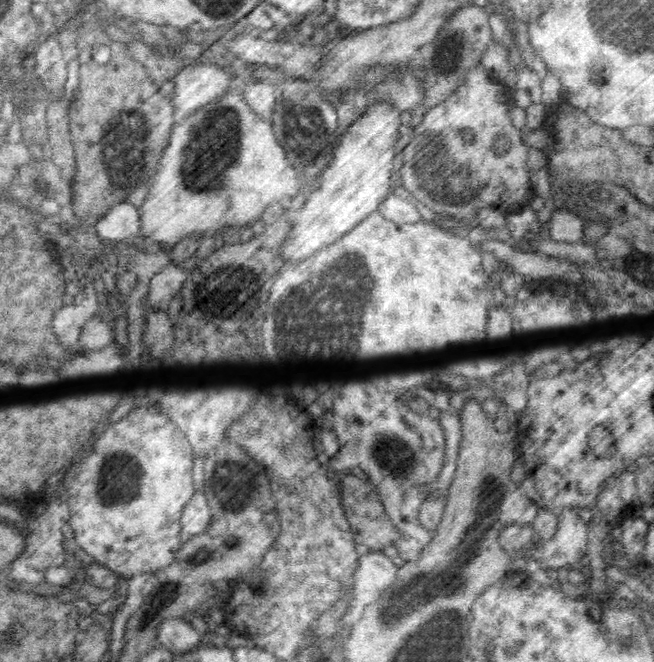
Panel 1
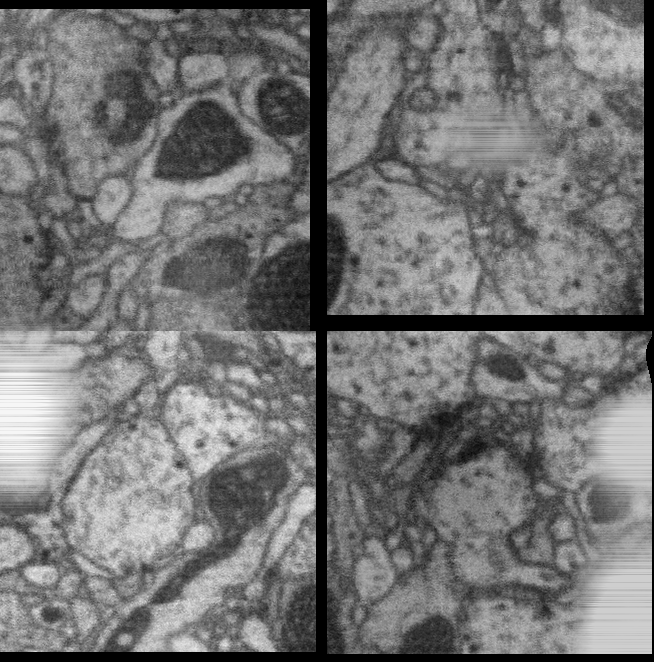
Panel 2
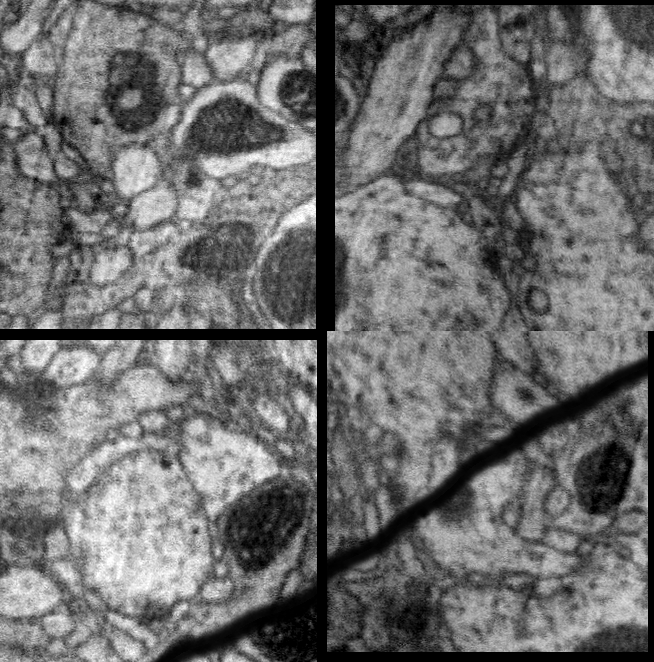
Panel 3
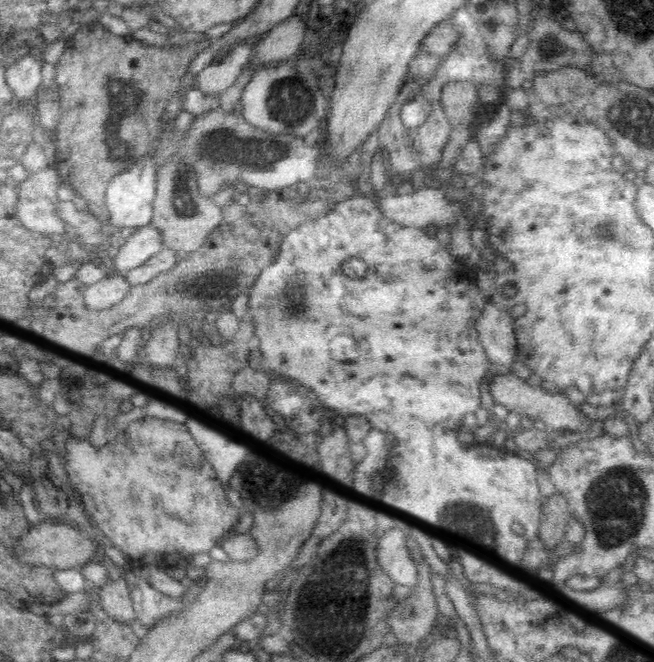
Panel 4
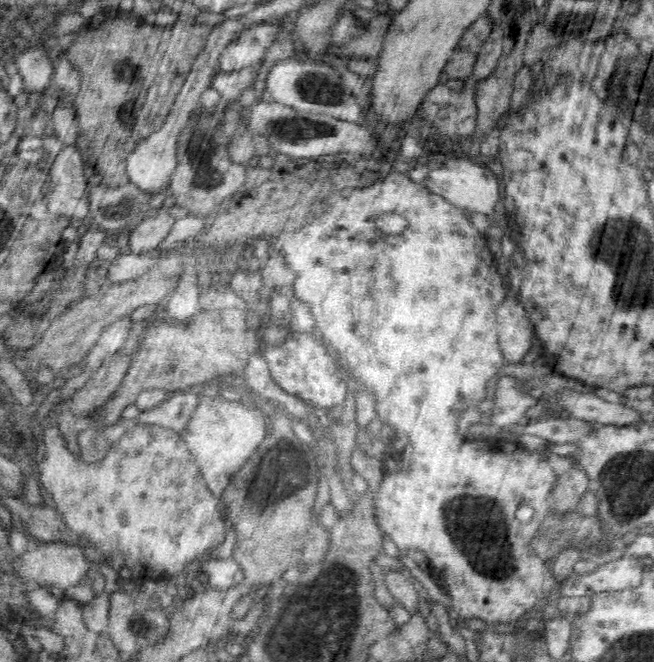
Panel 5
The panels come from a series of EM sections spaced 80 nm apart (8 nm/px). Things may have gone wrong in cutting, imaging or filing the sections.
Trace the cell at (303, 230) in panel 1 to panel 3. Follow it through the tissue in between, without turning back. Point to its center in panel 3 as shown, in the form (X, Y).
(401, 95)

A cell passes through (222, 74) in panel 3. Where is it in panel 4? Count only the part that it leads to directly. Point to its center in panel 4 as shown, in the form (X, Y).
(215, 80)

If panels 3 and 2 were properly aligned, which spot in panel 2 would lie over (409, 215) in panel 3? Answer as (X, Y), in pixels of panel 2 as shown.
(393, 202)

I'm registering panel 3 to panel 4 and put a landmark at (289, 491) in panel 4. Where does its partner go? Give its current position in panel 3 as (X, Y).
(278, 536)

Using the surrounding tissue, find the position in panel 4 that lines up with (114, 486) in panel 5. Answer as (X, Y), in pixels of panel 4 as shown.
(129, 469)

